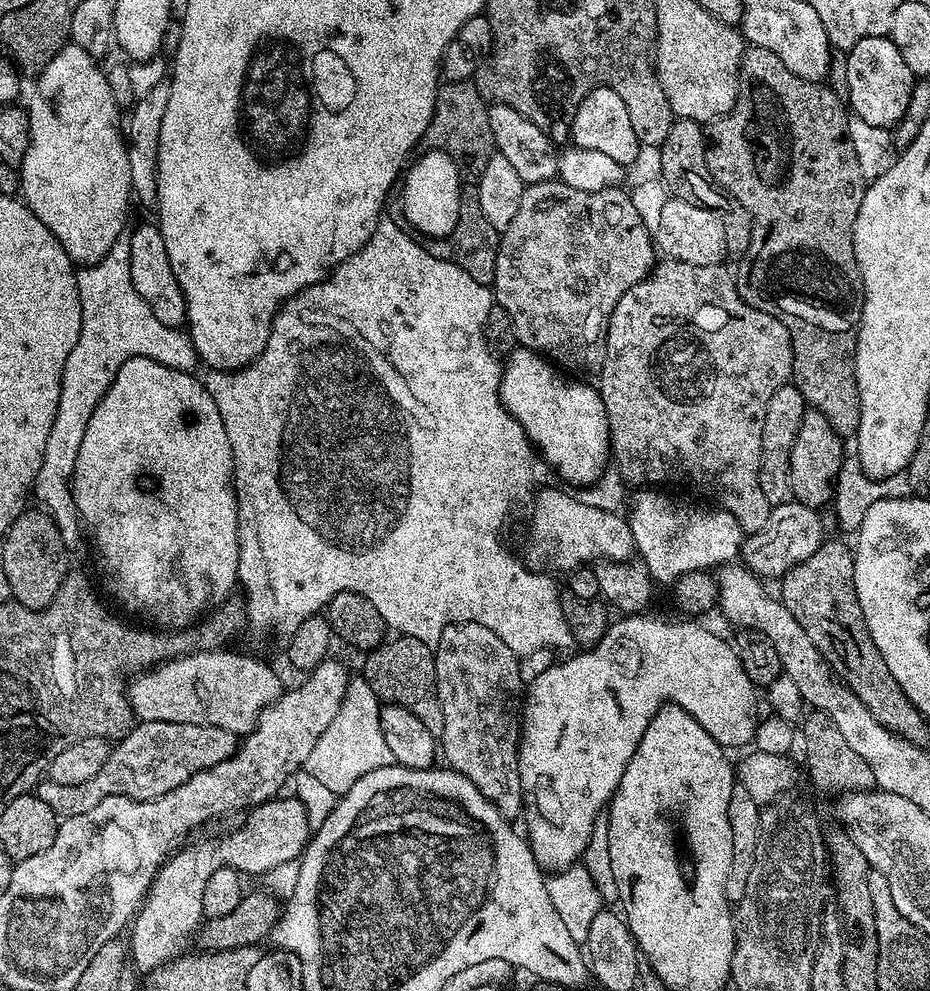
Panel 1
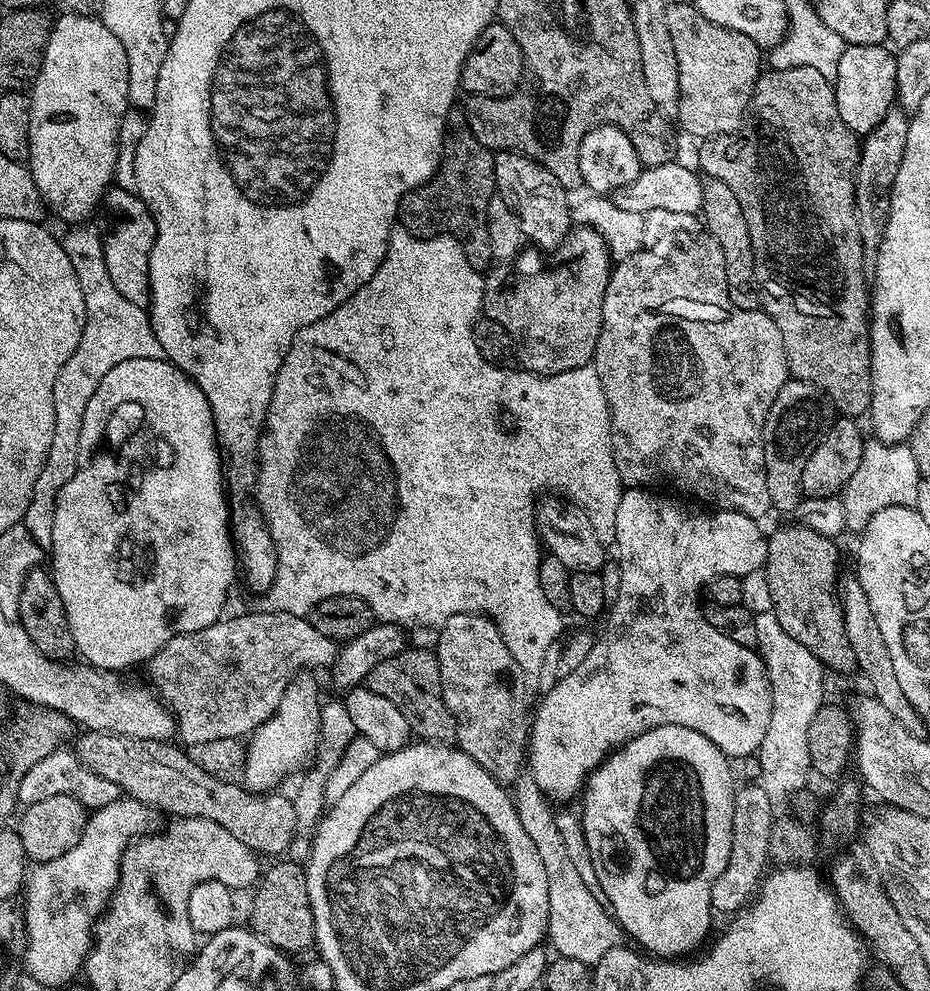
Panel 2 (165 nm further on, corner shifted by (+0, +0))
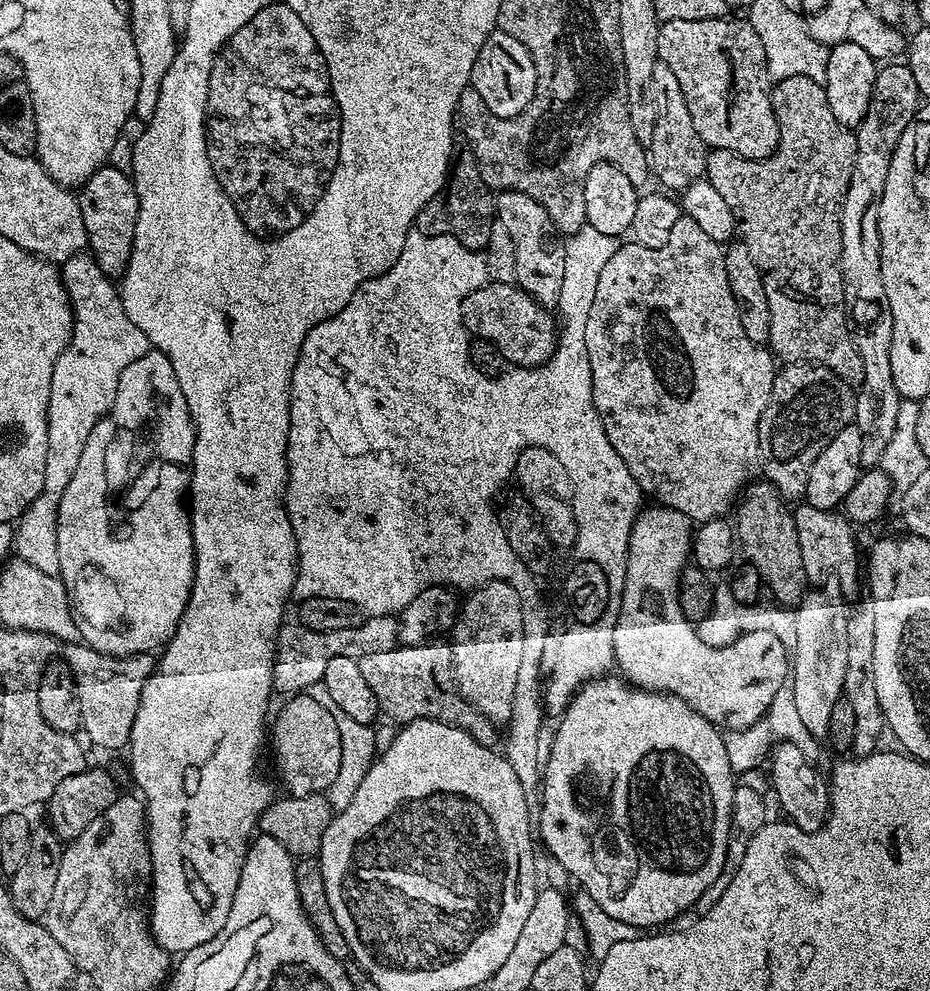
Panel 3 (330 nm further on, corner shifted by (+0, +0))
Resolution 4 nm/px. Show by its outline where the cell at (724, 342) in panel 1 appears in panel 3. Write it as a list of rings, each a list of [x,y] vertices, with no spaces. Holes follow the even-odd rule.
[[[681,215],[680,220],[670,230],[670,242],[661,248],[647,248],[635,242],[621,243],[614,258],[606,262],[606,267],[598,277],[598,287],[594,289],[594,303],[590,306],[590,318],[586,318],[586,354],[590,358],[590,374],[593,375],[593,398],[596,412],[600,416],[606,437],[622,458],[626,470],[634,476],[645,497],[653,496],[657,505],[673,508],[686,514],[693,522],[707,522],[727,517],[738,497],[748,487],[752,476],[760,468],[760,439],[758,426],[774,386],[778,371],[777,361],[763,344],[750,342],[742,326],[734,294],[730,294],[730,278],[726,278],[726,262],[721,241],[710,238],[694,218]]]

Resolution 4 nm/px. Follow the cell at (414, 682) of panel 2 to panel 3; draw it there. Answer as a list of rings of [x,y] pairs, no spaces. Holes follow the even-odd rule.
[[[433,638],[423,644],[405,644],[378,654],[366,654],[360,659],[362,679],[374,693],[380,712],[392,720],[400,720],[401,725],[412,720],[442,722],[470,734],[474,742],[495,749],[501,743],[501,733],[499,736],[497,725],[461,698],[452,676],[452,646],[442,641]]]

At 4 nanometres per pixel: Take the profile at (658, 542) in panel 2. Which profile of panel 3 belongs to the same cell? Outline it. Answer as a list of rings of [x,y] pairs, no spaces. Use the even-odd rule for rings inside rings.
[[[663,506],[645,507],[640,510],[633,522],[632,528],[628,529],[628,557],[626,558],[626,576],[625,585],[622,586],[620,608],[614,613],[614,623],[616,629],[613,634],[613,658],[615,667],[618,669],[619,675],[631,687],[645,692],[662,692],[670,696],[682,698],[694,710],[698,710],[698,714],[702,714],[702,718],[706,718],[711,724],[716,725],[721,730],[742,731],[745,728],[753,727],[756,723],[763,721],[768,714],[768,707],[774,699],[775,694],[780,688],[785,687],[786,681],[790,676],[790,648],[789,645],[781,639],[778,634],[772,633],[770,630],[755,630],[753,633],[746,633],[744,636],[734,641],[732,645],[724,645],[721,648],[715,648],[707,645],[697,632],[697,625],[688,620],[686,614],[683,613],[680,605],[680,578],[681,573],[685,569],[690,560],[692,550],[692,537],[694,535],[694,522],[686,514],[682,514],[673,508],[665,508]]]

